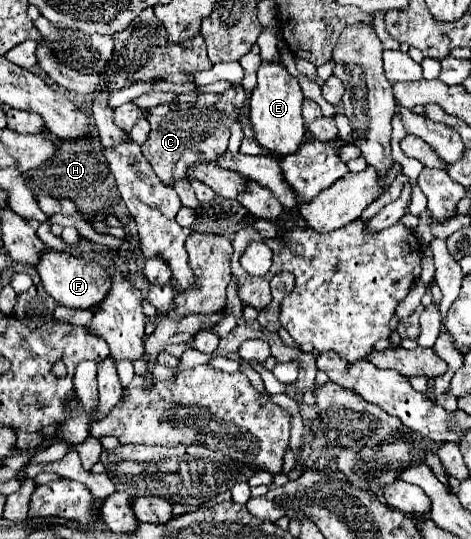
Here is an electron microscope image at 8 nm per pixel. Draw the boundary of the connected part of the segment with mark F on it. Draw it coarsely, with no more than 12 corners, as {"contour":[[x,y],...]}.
{"contour":[[46,250],[36,272],[62,306],[98,306],[110,274],[94,260]]}

